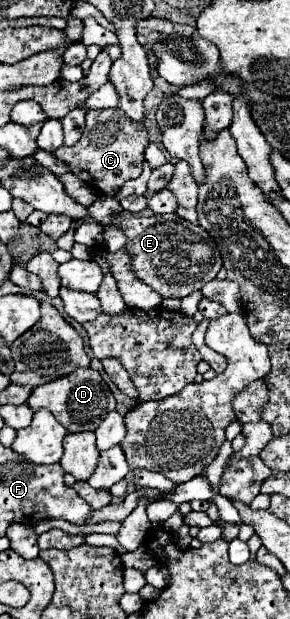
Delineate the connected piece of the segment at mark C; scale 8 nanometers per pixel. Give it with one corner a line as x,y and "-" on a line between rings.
89,110
87,126
83,130
81,140
75,146
61,146
51,154
71,166
73,174
85,174
91,186
99,188
99,192
111,196
123,182
137,178
141,174
143,150
149,144
147,130
143,126
133,124
121,110

